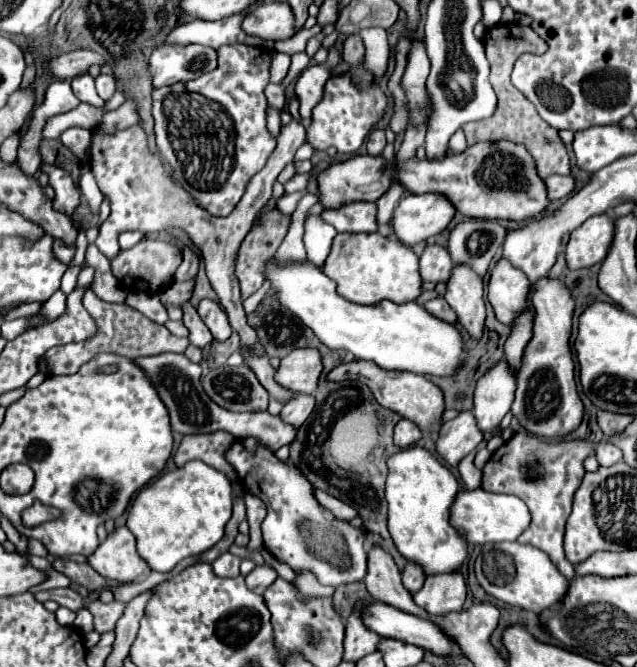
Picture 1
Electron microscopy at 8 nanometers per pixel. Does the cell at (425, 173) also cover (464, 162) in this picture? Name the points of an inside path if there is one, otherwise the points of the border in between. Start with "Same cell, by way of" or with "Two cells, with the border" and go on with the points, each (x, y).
Same cell, by way of (444, 169)

